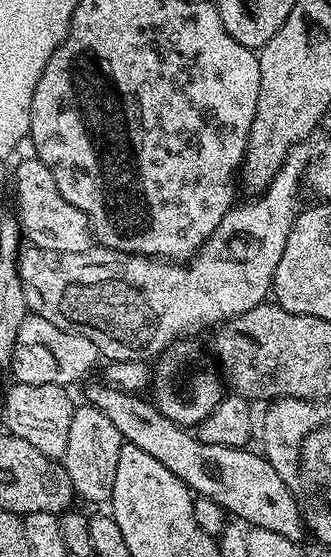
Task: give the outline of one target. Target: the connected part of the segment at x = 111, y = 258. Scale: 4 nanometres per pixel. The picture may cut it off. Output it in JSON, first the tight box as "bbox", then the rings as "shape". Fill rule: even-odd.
{"bbox":[19,145,313,363],"shape":[[[307,145],[293,148],[267,188],[258,192],[252,198],[255,199],[252,203],[240,202],[232,206],[200,251],[196,251],[186,262],[130,255],[98,245],[92,245],[88,251],[81,253],[59,253],[24,246],[19,253],[19,276],[28,308],[34,314],[45,317],[45,321],[53,321],[53,325],[66,327],[81,337],[89,337],[89,341],[97,345],[104,360],[117,363],[130,359],[154,360],[172,343],[182,340],[186,331],[199,331],[202,327],[211,326],[214,328],[229,319],[236,319],[268,298],[277,261],[281,261],[281,249],[285,249],[285,241],[291,226],[295,224],[295,216],[301,210],[299,187],[301,191],[307,165],[312,158],[313,151]]]}

